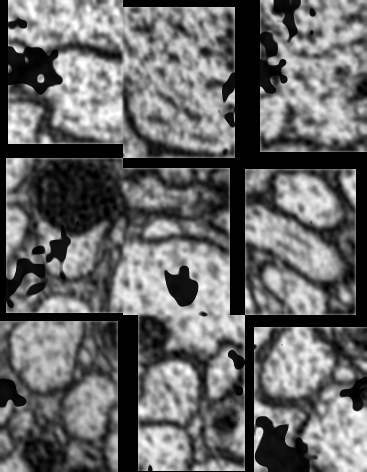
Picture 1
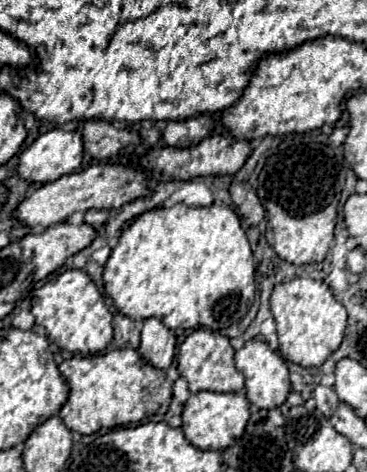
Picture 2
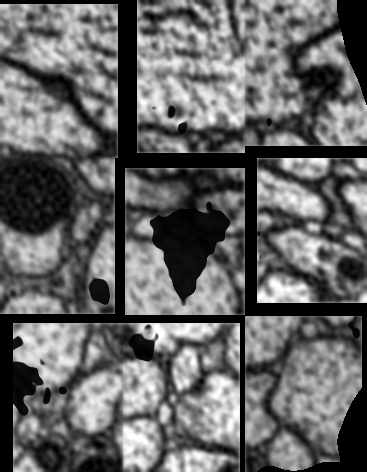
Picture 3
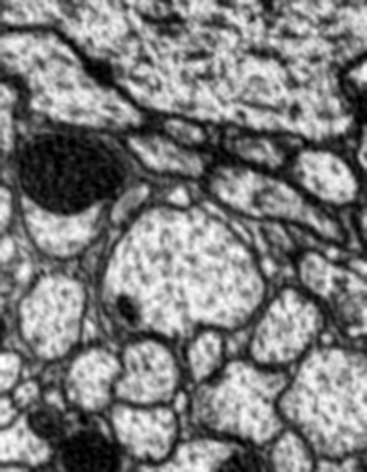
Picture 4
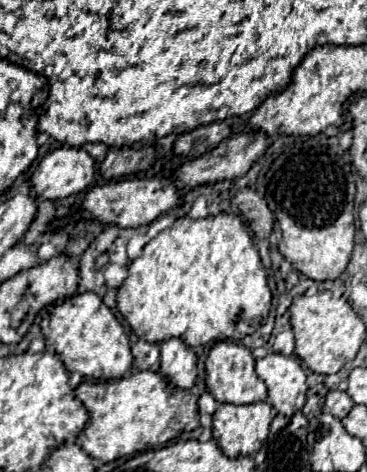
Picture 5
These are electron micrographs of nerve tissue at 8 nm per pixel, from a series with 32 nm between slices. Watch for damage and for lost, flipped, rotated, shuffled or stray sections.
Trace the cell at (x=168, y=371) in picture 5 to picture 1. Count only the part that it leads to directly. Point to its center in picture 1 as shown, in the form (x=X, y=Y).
(x=224, y=373)

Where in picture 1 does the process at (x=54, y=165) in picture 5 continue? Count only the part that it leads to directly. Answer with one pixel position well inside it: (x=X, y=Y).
(x=310, y=199)

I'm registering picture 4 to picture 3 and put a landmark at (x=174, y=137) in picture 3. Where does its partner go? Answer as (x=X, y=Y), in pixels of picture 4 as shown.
(x=196, y=127)

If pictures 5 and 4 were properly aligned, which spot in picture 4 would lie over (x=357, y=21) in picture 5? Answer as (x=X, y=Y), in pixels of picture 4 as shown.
(x=10, y=3)

